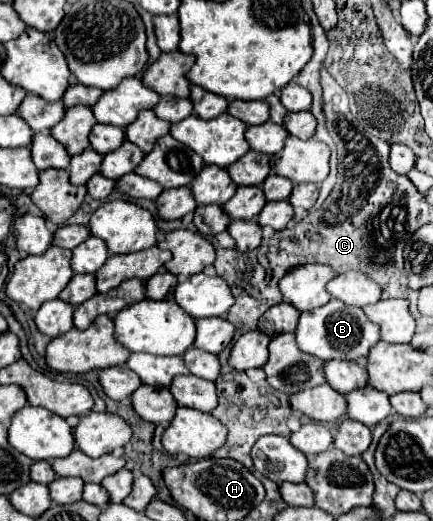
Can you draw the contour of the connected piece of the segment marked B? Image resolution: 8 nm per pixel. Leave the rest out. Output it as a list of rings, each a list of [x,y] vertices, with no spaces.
[[[334,299],[316,311],[306,311],[300,315],[296,341],[300,351],[314,355],[322,361],[360,361],[366,359],[370,349],[380,341],[380,327],[376,327],[376,323],[372,323],[360,307],[350,307],[344,301]]]

